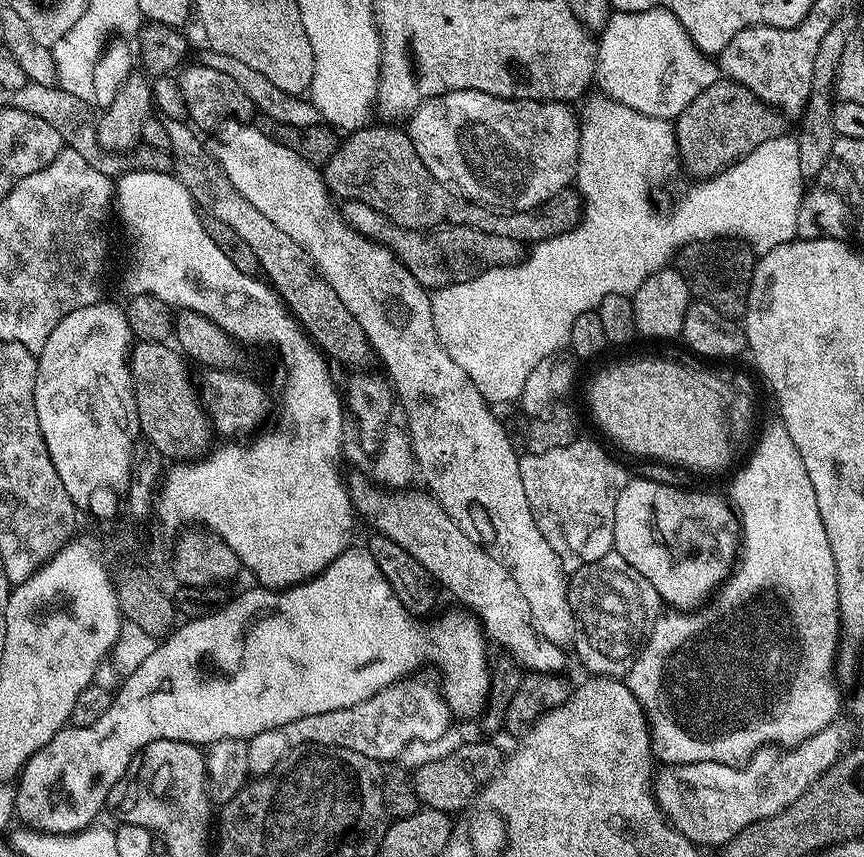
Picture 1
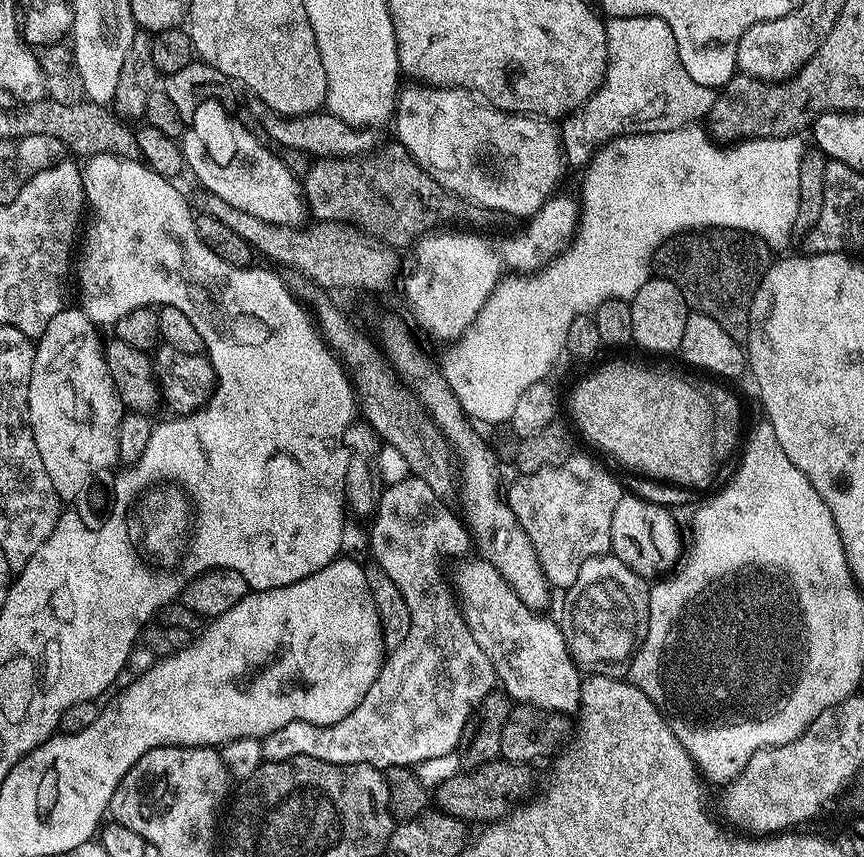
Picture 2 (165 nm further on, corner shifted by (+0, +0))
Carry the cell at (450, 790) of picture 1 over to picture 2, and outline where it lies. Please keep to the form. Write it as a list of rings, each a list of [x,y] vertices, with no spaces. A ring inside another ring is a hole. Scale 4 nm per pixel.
[[[497,758],[476,771],[461,771],[459,776],[442,782],[434,790],[434,804],[441,812],[457,816],[460,820],[487,826],[512,815],[513,811],[529,799],[532,792],[532,771],[526,764],[509,764]]]

